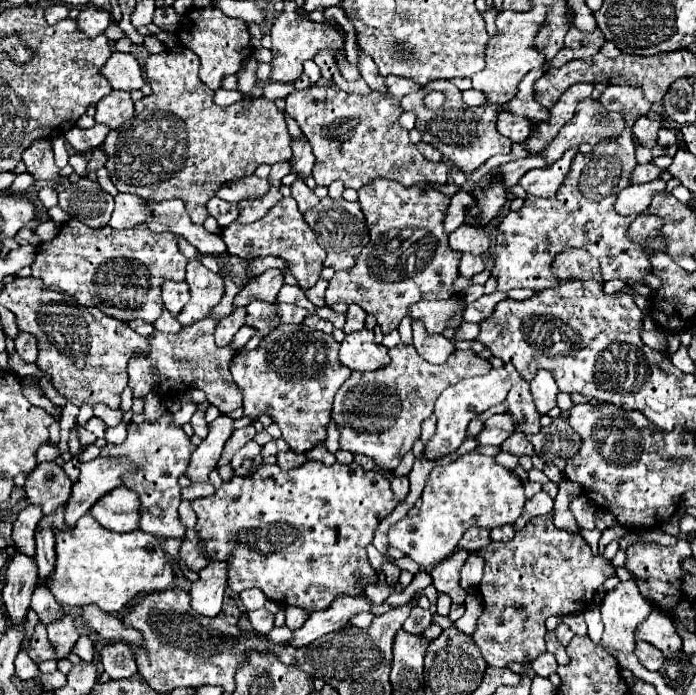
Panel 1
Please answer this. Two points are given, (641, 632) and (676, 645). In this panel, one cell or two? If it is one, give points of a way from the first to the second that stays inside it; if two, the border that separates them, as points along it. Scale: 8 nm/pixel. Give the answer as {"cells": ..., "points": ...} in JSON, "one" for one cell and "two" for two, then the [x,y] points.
{"cells":"one","points":[[673,642]]}

